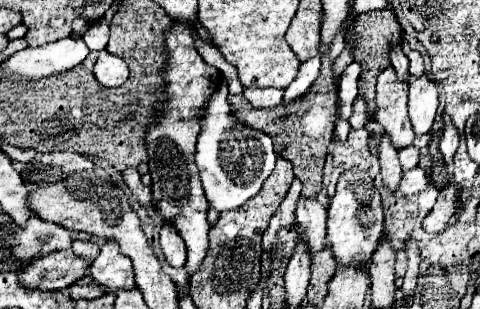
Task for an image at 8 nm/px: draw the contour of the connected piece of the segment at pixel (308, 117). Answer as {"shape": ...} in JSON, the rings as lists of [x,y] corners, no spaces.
{"shape":[[[322,46],[322,66],[320,76],[314,80],[314,84],[308,88],[308,92],[288,104],[278,104],[268,110],[252,108],[248,100],[244,100],[244,94],[228,96],[228,102],[234,108],[234,116],[246,122],[252,128],[264,130],[272,136],[276,154],[290,160],[294,164],[294,174],[302,182],[302,196],[316,198],[322,190],[322,170],[326,160],[328,144],[334,138],[334,122],[336,122],[336,82],[332,80],[332,60],[328,56],[328,50]]]}

